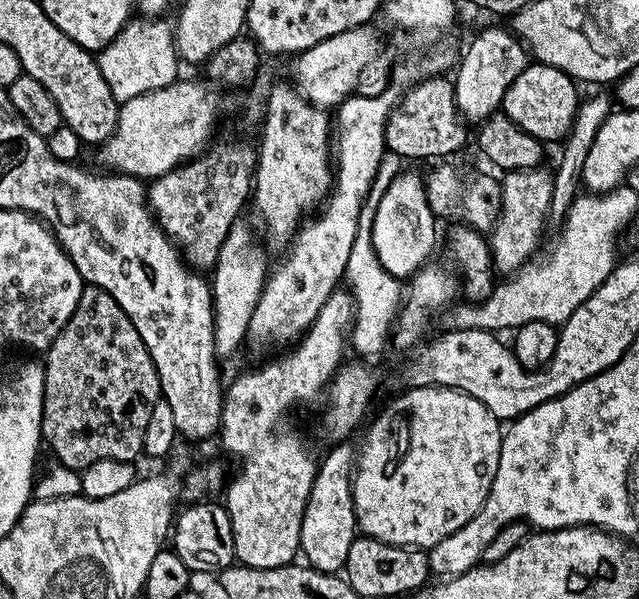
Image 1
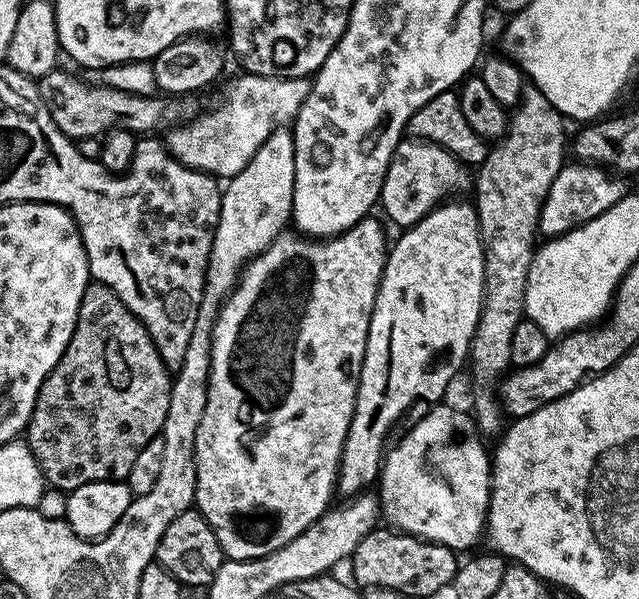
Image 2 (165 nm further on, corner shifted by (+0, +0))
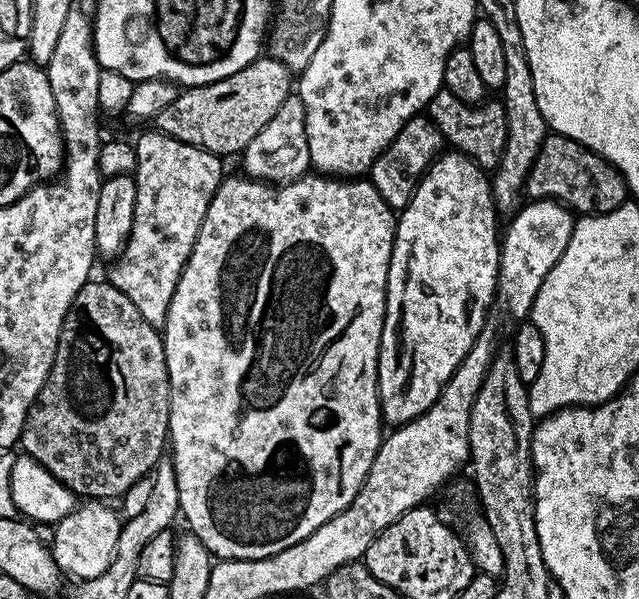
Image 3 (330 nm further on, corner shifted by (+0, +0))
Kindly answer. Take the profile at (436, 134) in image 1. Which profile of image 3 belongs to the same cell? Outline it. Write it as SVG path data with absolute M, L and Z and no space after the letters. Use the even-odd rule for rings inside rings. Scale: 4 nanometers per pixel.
M441 88L438 94L434 94L434 98L430 98L426 114L434 122L434 126L438 126L438 130L444 135L445 145L451 146L455 151L468 156L485 170L494 170L500 164L502 154L506 150L506 110L503 103L499 99L485 99L483 104L467 104L458 98L454 98L454 94L450 94L450 90Z

